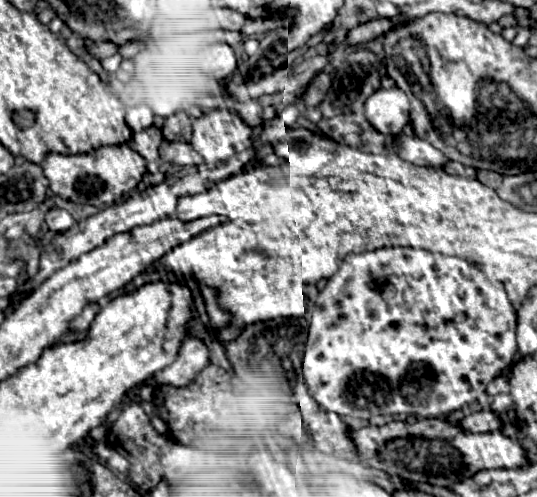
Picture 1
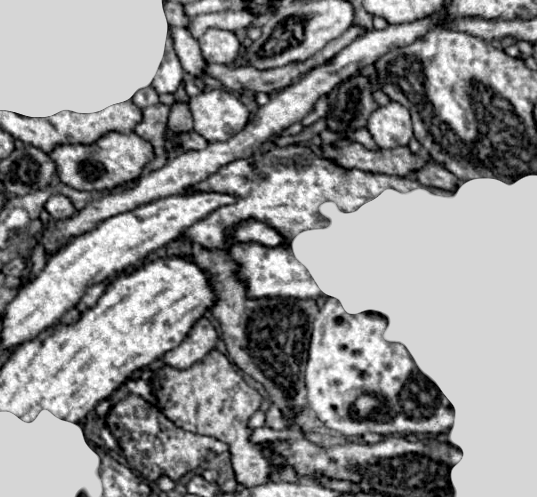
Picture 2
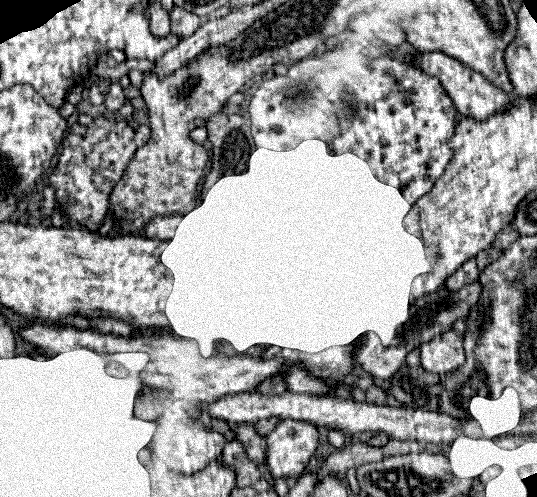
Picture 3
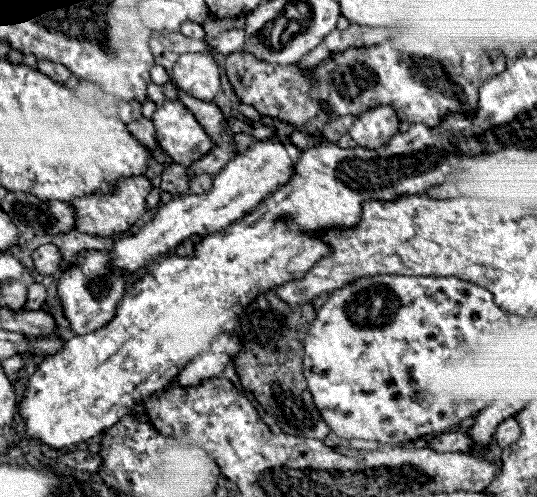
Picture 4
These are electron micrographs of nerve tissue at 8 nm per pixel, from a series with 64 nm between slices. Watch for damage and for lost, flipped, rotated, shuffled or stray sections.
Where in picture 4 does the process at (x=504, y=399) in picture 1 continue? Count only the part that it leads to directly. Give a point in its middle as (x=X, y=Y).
(x=507, y=433)

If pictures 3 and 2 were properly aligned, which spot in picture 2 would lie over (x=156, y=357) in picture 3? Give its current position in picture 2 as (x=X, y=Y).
(x=119, y=244)

